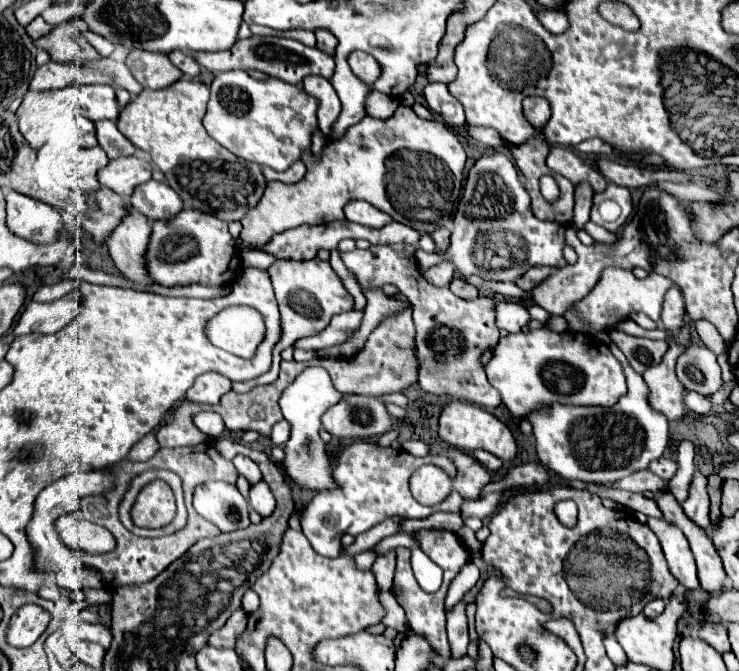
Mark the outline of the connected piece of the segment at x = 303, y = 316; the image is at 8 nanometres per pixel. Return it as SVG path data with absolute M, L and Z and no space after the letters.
M312 258L312 260L304 260L304 262L296 262L296 260L276 260L270 268L270 278L272 278L272 286L276 292L276 300L278 300L278 308L280 308L280 326L282 326L282 336L274 346L272 352L272 366L266 374L252 378L252 380L244 380L244 382L234 382L232 390L236 392L250 392L254 386L260 384L270 384L276 380L278 376L278 366L280 366L280 352L288 346L294 346L296 340L306 338L306 336L314 336L320 330L324 330L330 322L330 318L334 314L340 312L348 312L354 308L354 298L344 290L340 278L336 276L336 272L332 270L332 266L320 258Z

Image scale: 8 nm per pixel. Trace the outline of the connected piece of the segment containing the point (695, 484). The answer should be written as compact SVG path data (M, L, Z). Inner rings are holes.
M696 472L694 480L692 480L692 486L690 486L690 496L682 504L682 508L684 508L684 514L694 524L698 524L702 530L708 532L712 522L710 522L710 502L708 502L706 484L708 484L708 480L700 472Z

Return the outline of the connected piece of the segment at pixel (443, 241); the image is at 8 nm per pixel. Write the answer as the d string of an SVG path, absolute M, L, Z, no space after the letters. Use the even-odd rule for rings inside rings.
M436 228L432 234L432 240L434 240L434 244L436 244L436 248L438 250L444 250L444 248L448 248L448 236L450 236L450 230L448 228Z

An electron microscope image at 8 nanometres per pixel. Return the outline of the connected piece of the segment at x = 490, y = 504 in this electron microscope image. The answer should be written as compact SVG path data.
M492 492L492 494L486 494L482 500L466 500L462 504L462 518L468 518L468 516L476 516L476 518L490 518L496 508L500 504L500 494L498 492Z

